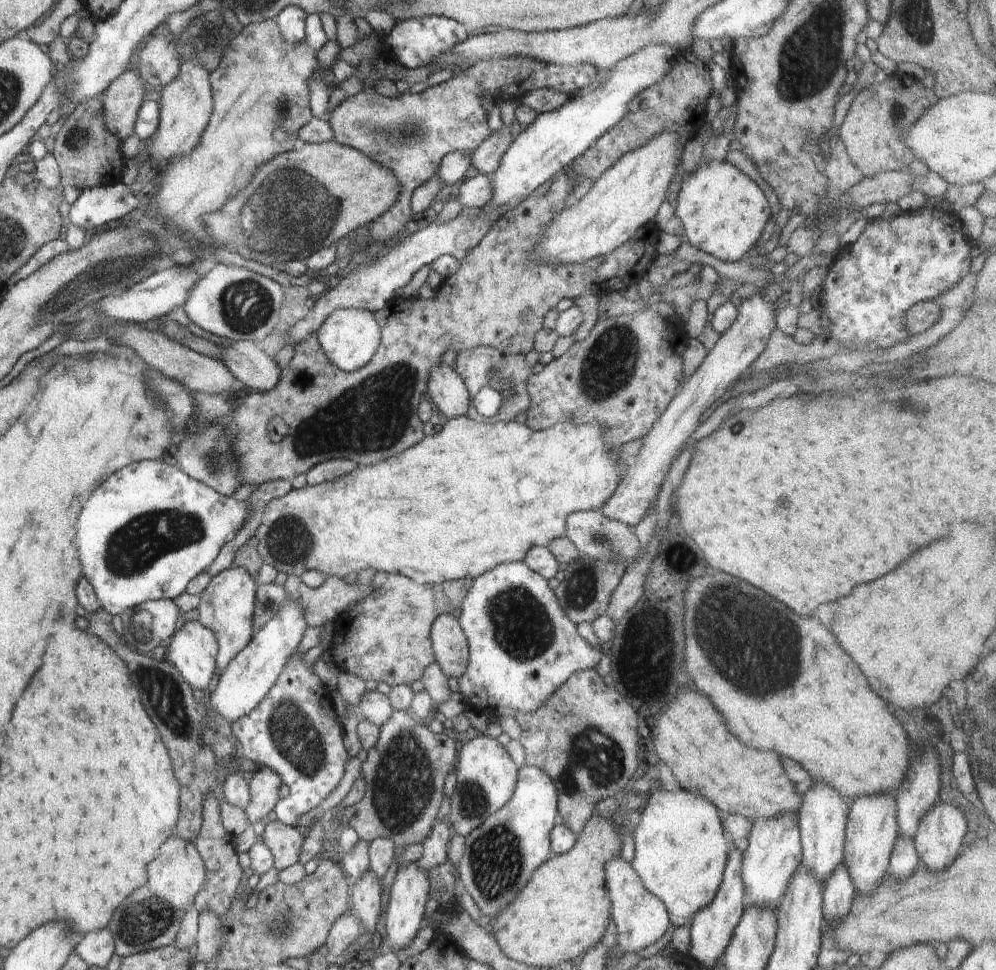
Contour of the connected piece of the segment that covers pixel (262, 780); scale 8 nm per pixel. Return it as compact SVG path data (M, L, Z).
M260 767L250 780L249 790L251 800L244 810L250 821L268 820L270 812L281 800L279 790L282 780L269 767Z

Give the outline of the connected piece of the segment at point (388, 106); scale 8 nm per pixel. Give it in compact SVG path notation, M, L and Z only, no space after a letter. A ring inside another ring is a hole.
M513 55L504 59L479 61L459 73L452 73L447 82L432 85L417 94L409 92L389 98L365 89L355 96L347 97L325 116L333 131L334 140L340 145L357 149L389 169L401 186L398 200L382 217L346 236L354 244L355 257L370 250L378 252L382 245L400 236L405 224L412 218L412 194L418 186L438 172L446 154L474 152L487 139L487 101L500 104L509 99L522 99L528 92L537 89L549 89L573 96L581 88L595 82L599 72L590 63L580 66L564 65ZM359 244L362 250L356 252Z

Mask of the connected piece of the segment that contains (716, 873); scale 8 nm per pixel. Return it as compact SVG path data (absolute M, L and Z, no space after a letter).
M656 790L629 824L636 842L631 868L641 884L666 908L674 927L691 925L694 916L716 897L729 860L723 824L706 798L690 793Z

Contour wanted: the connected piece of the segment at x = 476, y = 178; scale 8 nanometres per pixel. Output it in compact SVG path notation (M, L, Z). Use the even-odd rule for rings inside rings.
M470 173L468 179L458 190L458 198L464 208L480 210L484 205L490 203L493 198L493 180L490 175Z

